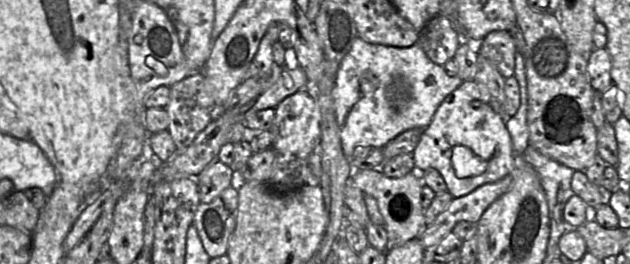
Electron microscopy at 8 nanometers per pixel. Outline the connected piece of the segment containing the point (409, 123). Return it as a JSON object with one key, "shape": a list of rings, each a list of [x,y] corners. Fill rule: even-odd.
{"shape":[[[357,37],[339,66],[332,91],[344,155],[347,159],[351,158],[358,145],[383,149],[391,140],[405,131],[413,128],[425,129],[432,121],[440,104],[463,82],[459,77],[448,76],[443,66],[431,61],[419,43],[401,48],[371,44]],[[394,81],[406,82],[410,86],[409,99],[388,98],[388,87]]]}

